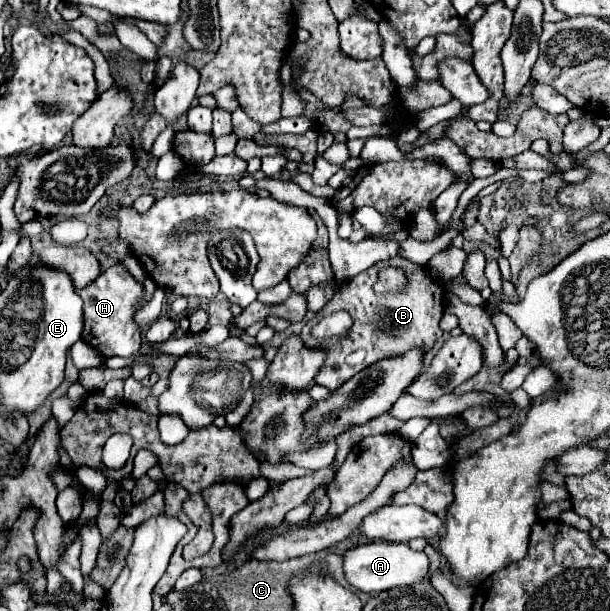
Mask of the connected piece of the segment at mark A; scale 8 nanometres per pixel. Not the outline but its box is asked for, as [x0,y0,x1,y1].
[344,542,428,592]

